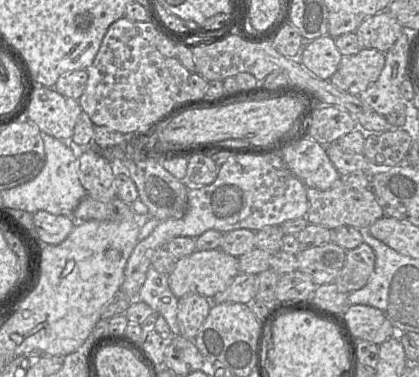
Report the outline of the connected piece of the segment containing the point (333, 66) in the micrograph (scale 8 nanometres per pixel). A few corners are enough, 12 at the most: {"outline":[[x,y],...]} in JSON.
{"outline":[[325,35],[305,45],[301,64],[330,80],[342,57],[336,38]]}

